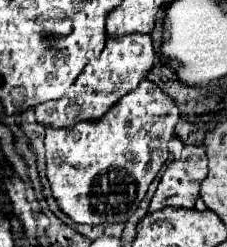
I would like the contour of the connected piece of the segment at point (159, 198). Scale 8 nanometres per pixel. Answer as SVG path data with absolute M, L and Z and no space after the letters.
M202 144L186 146L182 158L172 160L166 166L158 182L158 190L150 202L150 212L166 206L194 208L206 172L208 168L206 168L204 146Z

